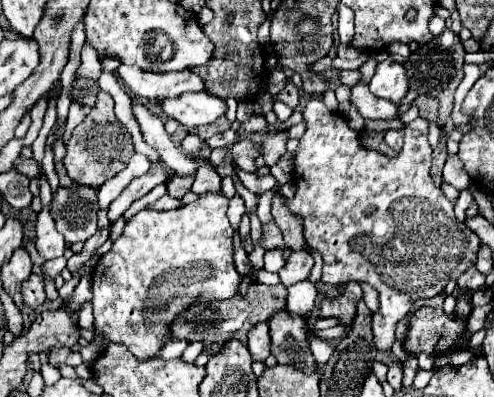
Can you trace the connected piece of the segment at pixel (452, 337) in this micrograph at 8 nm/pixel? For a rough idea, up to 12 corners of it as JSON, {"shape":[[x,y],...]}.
{"shape":[[471,295],[413,313],[405,349],[439,355],[465,345]]}

